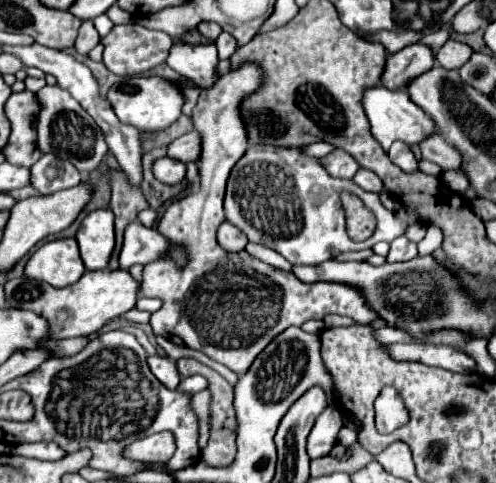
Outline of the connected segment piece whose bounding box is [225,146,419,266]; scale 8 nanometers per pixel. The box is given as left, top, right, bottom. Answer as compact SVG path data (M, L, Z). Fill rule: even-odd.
M251 146L235 164L225 194L225 218L235 224L251 242L265 244L277 250L291 264L315 266L333 260L341 252L365 250L377 242L391 242L401 236L407 224L417 224L419 218L401 206L395 212L387 210L379 194L353 186L351 180L331 178L323 172L317 158L307 158L295 150L279 150L275 146ZM341 192L355 192L365 206L377 216L377 230L365 242L351 242L345 230L345 210L341 206Z

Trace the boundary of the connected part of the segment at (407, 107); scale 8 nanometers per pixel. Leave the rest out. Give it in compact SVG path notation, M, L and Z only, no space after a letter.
M373 86L373 88L367 88L363 92L363 108L365 108L365 114L371 122L371 134L373 138L383 146L383 150L387 152L389 146L395 142L395 140L401 140L405 144L417 144L419 140L427 138L433 130L435 130L435 124L433 120L415 104L411 102L409 94L405 90L397 90L397 92L391 92L383 86Z

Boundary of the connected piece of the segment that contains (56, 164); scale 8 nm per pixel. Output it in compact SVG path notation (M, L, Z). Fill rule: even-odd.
M43 154L35 168L31 168L31 184L41 194L55 194L65 188L73 188L81 182L81 172L67 160L59 160L53 154Z

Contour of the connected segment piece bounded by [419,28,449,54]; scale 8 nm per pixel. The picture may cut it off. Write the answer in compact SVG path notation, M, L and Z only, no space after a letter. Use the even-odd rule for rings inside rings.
M441 28L441 30L431 32L431 36L421 38L419 44L427 44L427 46L431 46L431 50L433 50L433 54L435 54L447 40L449 40L449 28Z

